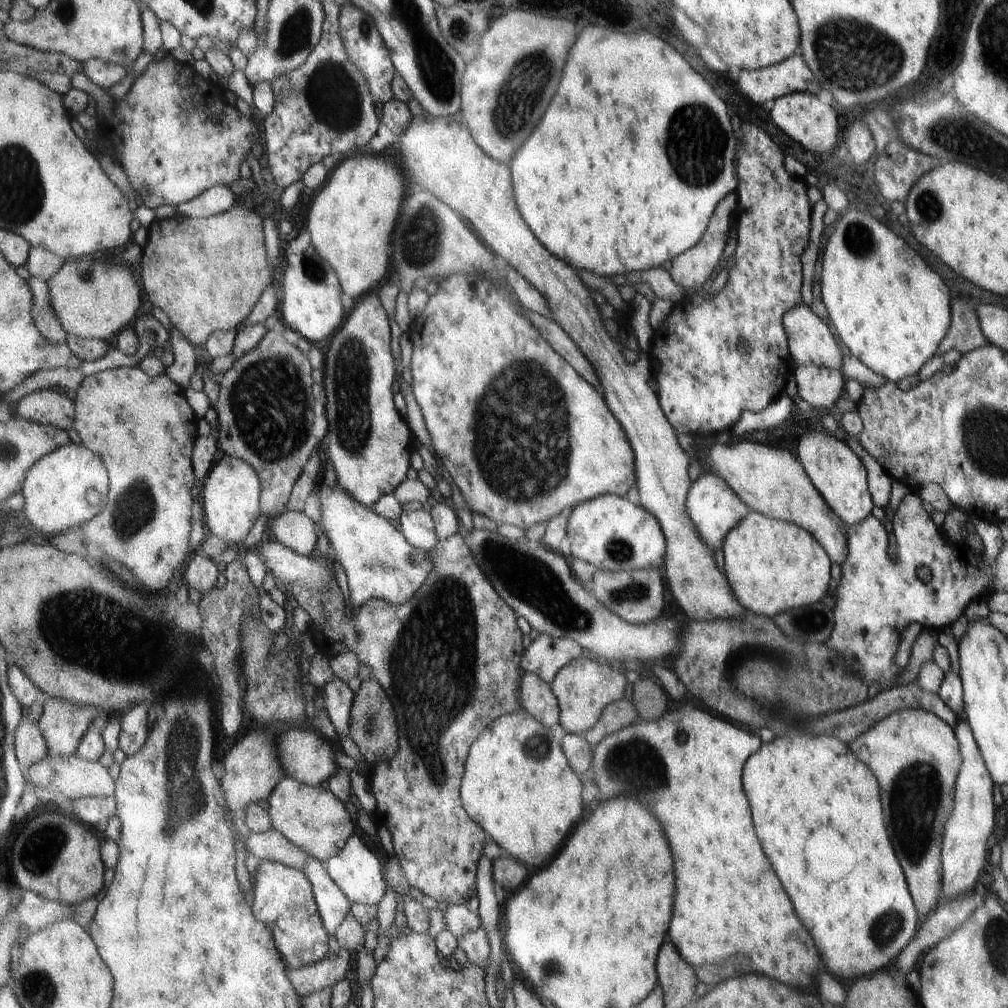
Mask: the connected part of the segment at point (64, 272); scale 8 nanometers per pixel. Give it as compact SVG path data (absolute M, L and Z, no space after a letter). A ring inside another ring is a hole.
M78 260L78 262L66 263L62 270L49 280L52 304L62 320L64 328L69 334L76 334L86 339L110 340L114 334L121 333L128 326L137 320L138 310L142 308L142 282L140 281L138 268L132 266L128 270L128 265L102 264L94 260Z

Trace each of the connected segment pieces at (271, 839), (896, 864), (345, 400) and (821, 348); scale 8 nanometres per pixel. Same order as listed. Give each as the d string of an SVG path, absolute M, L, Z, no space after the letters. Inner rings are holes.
M276 828L267 833L253 832L247 845L260 862L281 862L298 870L304 870L306 862L313 857Z
M798 729L798 732L788 732L786 735L780 735L768 743L764 743L760 747L760 750L750 757L750 762L746 761L745 763L746 794L750 794L750 806L754 806L754 822L758 822L758 840L760 840L760 846L762 846L764 854L766 854L766 858L770 860L776 876L780 878L780 882L782 882L782 886L784 886L790 902L794 904L794 910L796 910L800 922L806 926L806 930L814 938L813 942L820 956L823 969L827 970L839 981L848 980L848 983L857 980L859 977L867 977L868 974L872 974L874 971L884 970L887 966L891 965L892 961L898 956L898 953L902 952L908 946L908 942L916 934L921 918L914 906L904 870L902 870L900 861L896 858L896 852L894 852L892 844L888 842L888 834L886 834L886 828L884 828L884 822L882 822L882 806L880 806L880 790L878 790L877 778L872 774L868 766L862 764L854 756L854 753L846 743L831 736L813 735L802 729ZM804 842L846 842L846 844L850 844L850 848L856 854L854 868L836 884L836 890L830 890L828 886L820 884L814 876L810 876L806 872Z
M378 292L367 294L365 297L361 297L357 302L357 307L351 312L345 325L342 326L340 332L334 336L330 346L330 352L328 352L328 360L326 360L326 392L328 398L328 418L330 418L330 436L328 436L327 439L330 460L333 462L338 482L349 491L350 494L353 494L354 498L360 500L364 506L373 507L386 495L394 495L397 492L398 487L408 479L408 472L410 472L410 468L412 468L410 458L412 458L412 452L418 447L418 440L414 432L411 430L407 420L400 414L400 412L398 412L396 402L394 402L394 393L397 388L397 371L393 328L390 322L390 315L386 312L386 306L384 306L384 303L380 300Z
M800 302L783 318L784 332L793 362L798 365L826 366L841 370L843 354L836 343L836 336L817 317L810 306Z

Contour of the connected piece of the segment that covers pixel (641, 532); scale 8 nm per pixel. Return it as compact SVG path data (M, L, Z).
M610 494L579 504L571 514L569 533L573 544L573 557L596 564L603 571L632 572L658 569L666 564L669 542L662 523L643 504L638 506L626 497Z

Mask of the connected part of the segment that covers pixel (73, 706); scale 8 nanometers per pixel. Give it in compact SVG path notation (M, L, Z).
M47 697L42 720L38 723L50 746L52 756L74 756L82 738L89 732L92 720L102 712L100 707L80 704L58 697Z

